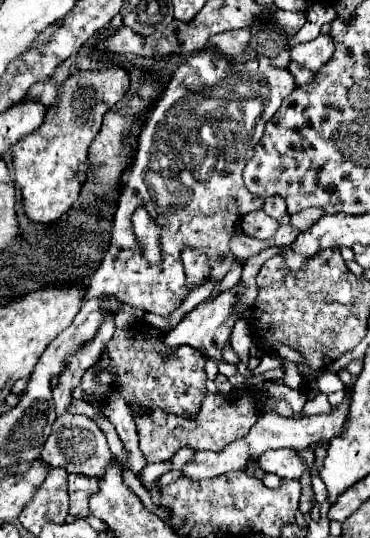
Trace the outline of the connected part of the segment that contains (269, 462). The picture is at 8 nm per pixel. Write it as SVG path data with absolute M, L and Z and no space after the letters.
M276 449L276 451L266 451L258 459L260 469L274 473L282 479L300 479L304 471L308 469L306 461L300 457L298 451L292 449Z

